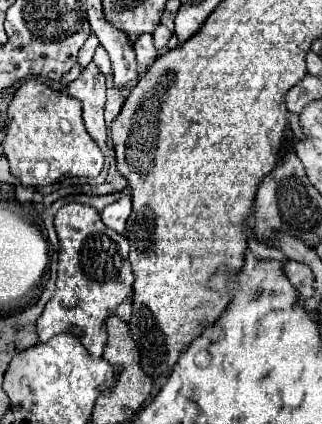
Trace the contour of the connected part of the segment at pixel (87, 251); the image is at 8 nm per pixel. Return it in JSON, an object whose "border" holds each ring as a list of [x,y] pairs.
{"border":[[[69,203],[61,207],[55,215],[55,227],[57,237],[61,243],[59,249],[59,275],[57,275],[57,291],[51,297],[51,301],[45,305],[43,315],[37,319],[37,335],[39,341],[49,341],[51,337],[59,333],[73,333],[83,347],[93,355],[101,357],[105,343],[107,343],[107,329],[105,321],[109,315],[115,313],[117,305],[131,293],[133,287],[133,269],[129,263],[129,241],[119,235],[117,231],[111,231],[103,221],[97,209],[81,203]]]}

